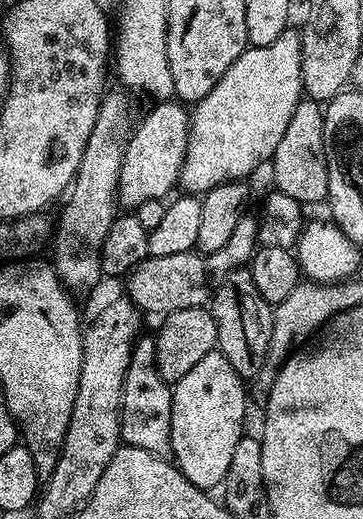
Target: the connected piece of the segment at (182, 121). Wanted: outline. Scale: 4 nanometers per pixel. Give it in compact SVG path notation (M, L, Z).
M159 101L154 106L136 127L134 124L123 151L117 196L118 206L123 209L133 209L141 205L141 201L166 200L179 181L187 148L189 111L179 101Z

